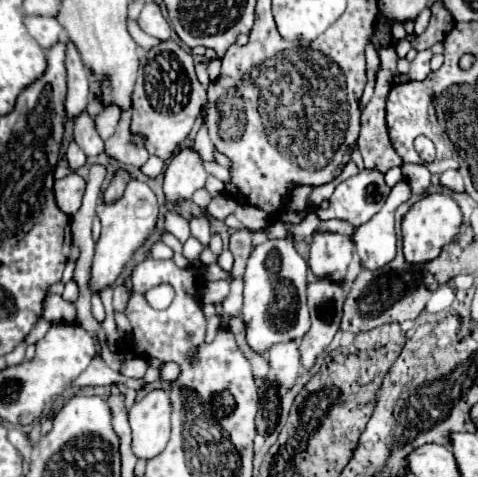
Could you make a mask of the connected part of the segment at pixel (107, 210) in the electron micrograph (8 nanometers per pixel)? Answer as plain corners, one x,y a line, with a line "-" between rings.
132,180
128,182
124,196
112,204
100,202
96,214
102,222
102,234
96,242
96,254
92,262
92,290
102,290
110,286
120,272
124,270
126,262
132,258
134,250
144,244
144,240
154,232
156,218
158,218
158,204
154,192
148,188
146,182

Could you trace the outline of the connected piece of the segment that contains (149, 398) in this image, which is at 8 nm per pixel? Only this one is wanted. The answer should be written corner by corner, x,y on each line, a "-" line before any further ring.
152,390
130,408
132,452
136,458
156,458
170,438
170,396
166,390

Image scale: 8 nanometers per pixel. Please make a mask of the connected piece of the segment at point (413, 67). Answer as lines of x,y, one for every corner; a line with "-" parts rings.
428,48
424,52
418,52
416,58
410,62
410,80
424,80
430,74
430,58
434,56
434,48

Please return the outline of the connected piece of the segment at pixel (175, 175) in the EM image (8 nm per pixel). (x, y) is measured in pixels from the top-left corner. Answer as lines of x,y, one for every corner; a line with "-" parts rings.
184,146
172,156
164,174
164,192
170,202
190,200
192,194
204,186
208,172
200,152
192,146

